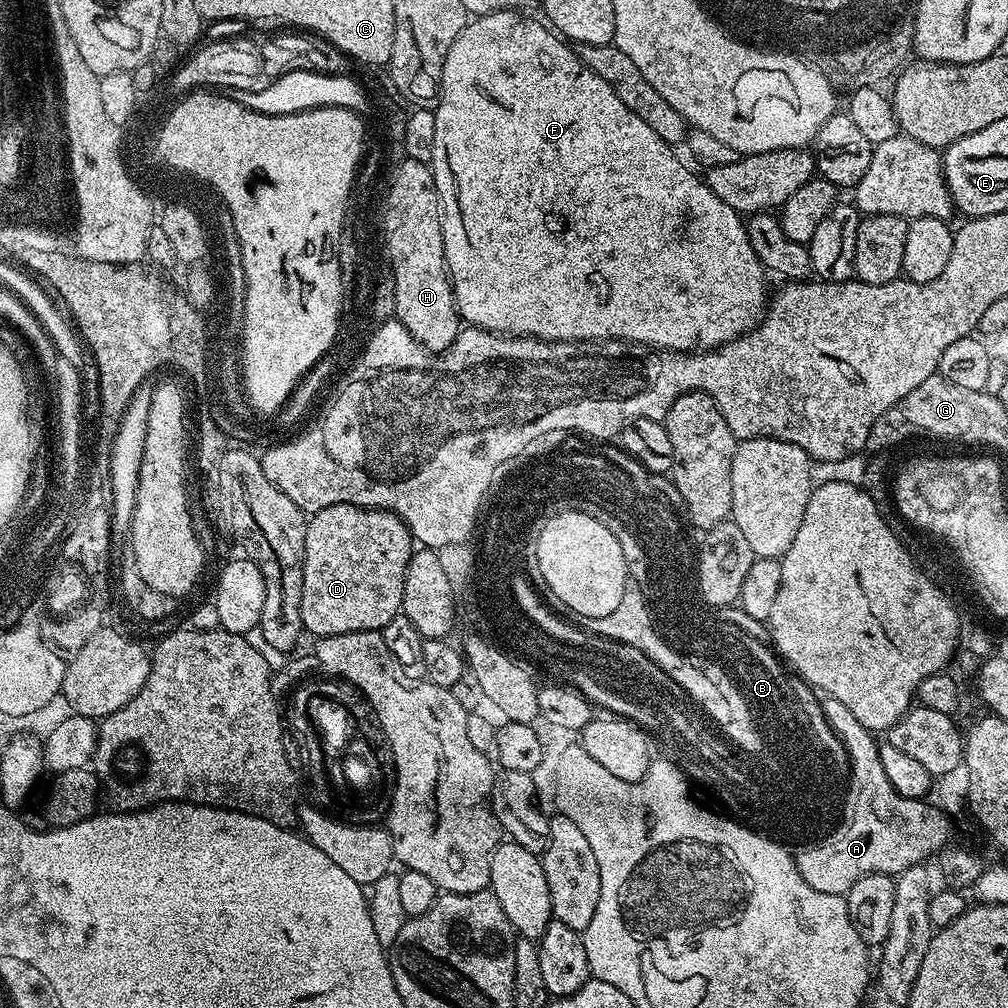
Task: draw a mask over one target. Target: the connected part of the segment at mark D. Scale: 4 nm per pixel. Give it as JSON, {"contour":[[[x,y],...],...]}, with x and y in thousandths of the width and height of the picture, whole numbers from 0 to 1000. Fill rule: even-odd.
{"contour":[[[332,500],[309,509],[302,543],[302,580],[298,602],[302,627],[310,633],[316,633],[380,625],[387,613],[398,610],[401,574],[410,547],[409,527],[390,508],[381,508],[377,504],[356,504],[350,500]]]}

